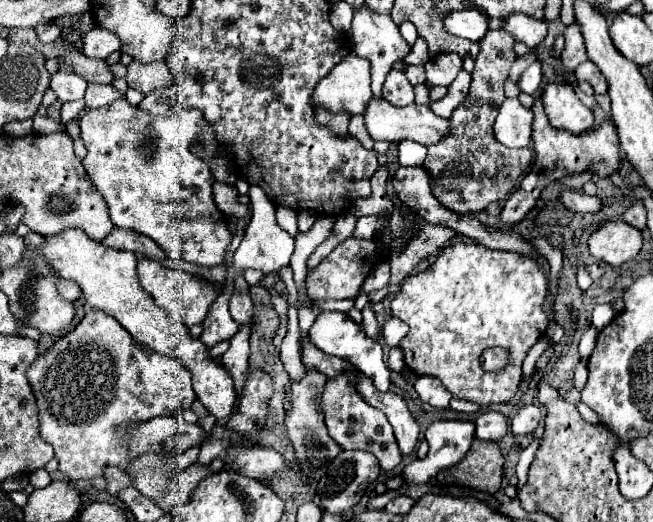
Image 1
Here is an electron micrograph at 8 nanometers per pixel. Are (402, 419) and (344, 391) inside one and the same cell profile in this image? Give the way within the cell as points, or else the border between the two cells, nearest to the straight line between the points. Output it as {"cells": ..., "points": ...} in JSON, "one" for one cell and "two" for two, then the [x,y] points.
{"cells":"two","points":[[354,376],[355,391],[370,406],[377,408],[386,415],[388,422],[392,425],[398,448],[405,457]]}

